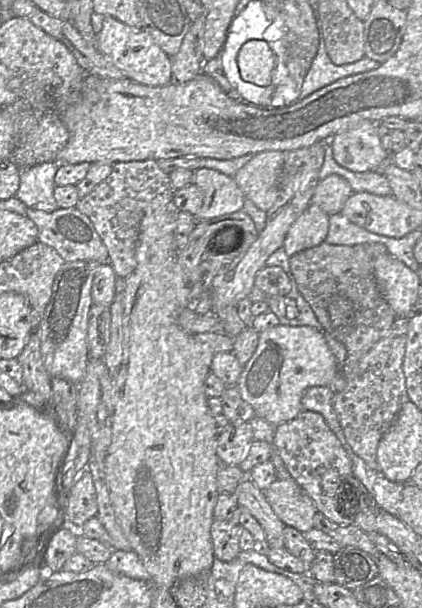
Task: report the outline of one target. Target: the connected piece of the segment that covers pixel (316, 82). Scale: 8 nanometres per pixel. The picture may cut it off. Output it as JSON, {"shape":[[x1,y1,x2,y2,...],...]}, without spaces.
{"shape":[[323,37,319,38,319,47,315,58,310,71,305,74,303,82,301,82,299,101,338,79,376,69,381,64,364,56,352,63,336,65,326,52]]}

